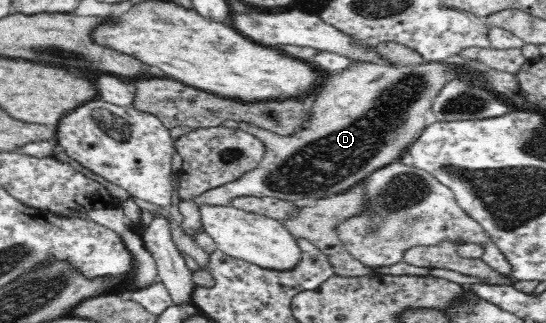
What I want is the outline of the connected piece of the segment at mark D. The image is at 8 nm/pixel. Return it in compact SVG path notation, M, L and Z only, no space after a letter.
M464 48L461 49L452 59L447 59L444 62L422 62L415 66L406 65L389 65L377 64L370 62L354 62L340 73L328 76L328 81L322 85L322 89L317 92L318 99L313 102L310 109L309 118L306 121L305 127L296 131L294 135L278 135L271 131L262 129L253 123L246 123L239 121L238 125L242 131L251 133L254 137L262 140L265 145L264 159L250 171L241 175L234 181L222 184L220 187L210 188L208 191L197 195L189 200L180 199L178 209L184 216L183 221L178 223L172 218L169 207L160 207L156 203L148 203L142 201L138 197L131 197L131 195L115 183L110 183L107 179L96 175L93 171L86 169L80 165L78 161L66 156L62 147L60 147L55 139L48 140L48 143L55 145L53 151L54 158L62 163L71 165L78 173L97 181L103 185L109 194L117 201L120 201L126 223L131 229L138 229L136 234L143 233L141 227L141 219L139 213L141 210L148 210L152 214L164 216L169 221L170 233L174 245L184 253L185 262L191 271L200 270L200 266L205 268L209 260L209 253L202 250L197 243L195 243L193 234L201 229L201 217L198 208L202 204L214 204L217 206L228 206L230 200L235 197L271 197L278 198L284 201L298 201L298 199L318 199L326 198L328 195L340 194L347 191L352 185L360 183L369 173L376 171L378 168L384 167L395 161L399 161L401 154L410 149L411 143L424 131L426 127L426 113L431 111L431 107L435 97L439 94L440 89L443 88L450 80L453 80L459 74L462 74L462 69L468 69L470 63L483 63L487 67L496 69L497 71L505 71L506 73L516 73L522 65L524 65L526 58L522 55L521 49L494 49L490 48Z

